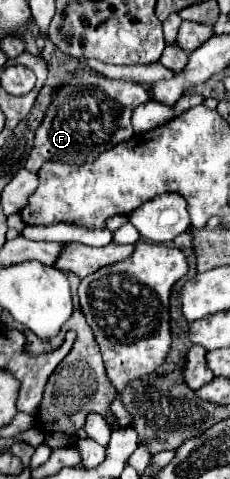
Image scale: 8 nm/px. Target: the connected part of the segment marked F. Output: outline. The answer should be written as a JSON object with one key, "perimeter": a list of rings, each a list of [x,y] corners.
{"perimeter":[[[75,74],[53,98],[43,124],[35,132],[35,146],[29,154],[27,170],[39,172],[39,168],[49,160],[59,160],[77,166],[93,162],[101,152],[111,150],[119,142],[125,142],[133,136],[133,108],[149,100],[149,94],[135,82],[109,80],[91,74]]]}

